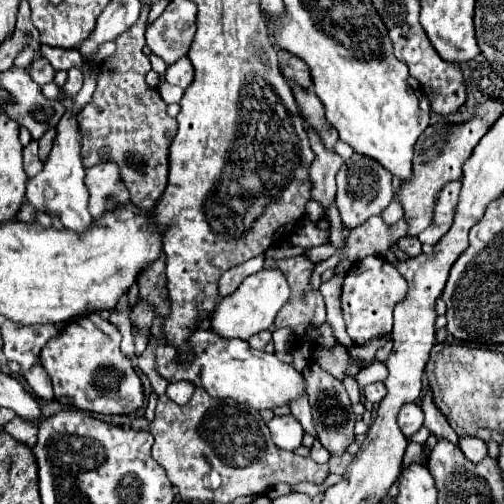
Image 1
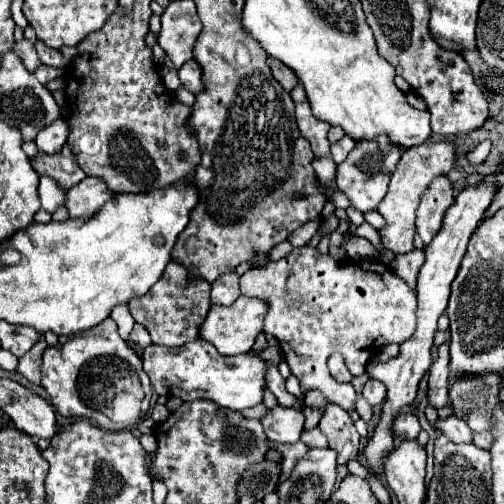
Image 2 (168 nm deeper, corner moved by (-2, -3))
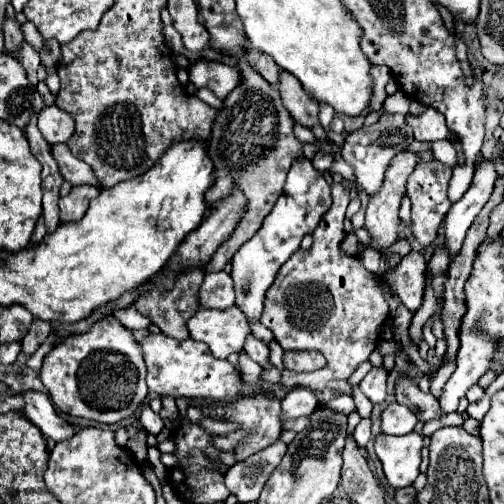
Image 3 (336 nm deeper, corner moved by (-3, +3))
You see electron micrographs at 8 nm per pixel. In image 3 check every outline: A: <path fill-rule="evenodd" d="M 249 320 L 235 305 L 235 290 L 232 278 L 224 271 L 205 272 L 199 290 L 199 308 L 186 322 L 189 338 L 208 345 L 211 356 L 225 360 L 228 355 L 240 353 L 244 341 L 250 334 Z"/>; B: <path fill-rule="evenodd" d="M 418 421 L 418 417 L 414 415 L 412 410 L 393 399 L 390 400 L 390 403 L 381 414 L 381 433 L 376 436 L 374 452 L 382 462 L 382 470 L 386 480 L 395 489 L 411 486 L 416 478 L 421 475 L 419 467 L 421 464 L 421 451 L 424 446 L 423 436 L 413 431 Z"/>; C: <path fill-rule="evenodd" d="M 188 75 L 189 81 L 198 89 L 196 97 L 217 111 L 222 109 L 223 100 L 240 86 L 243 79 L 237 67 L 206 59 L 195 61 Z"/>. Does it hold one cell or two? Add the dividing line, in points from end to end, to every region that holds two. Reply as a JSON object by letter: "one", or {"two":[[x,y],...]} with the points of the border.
{"A":{"two":[[234,305],[225,310],[199,307]]},"B":{"two":[[412,431],[402,435],[381,433]]},"C":{"two":[[198,89],[206,87],[222,101]]}}

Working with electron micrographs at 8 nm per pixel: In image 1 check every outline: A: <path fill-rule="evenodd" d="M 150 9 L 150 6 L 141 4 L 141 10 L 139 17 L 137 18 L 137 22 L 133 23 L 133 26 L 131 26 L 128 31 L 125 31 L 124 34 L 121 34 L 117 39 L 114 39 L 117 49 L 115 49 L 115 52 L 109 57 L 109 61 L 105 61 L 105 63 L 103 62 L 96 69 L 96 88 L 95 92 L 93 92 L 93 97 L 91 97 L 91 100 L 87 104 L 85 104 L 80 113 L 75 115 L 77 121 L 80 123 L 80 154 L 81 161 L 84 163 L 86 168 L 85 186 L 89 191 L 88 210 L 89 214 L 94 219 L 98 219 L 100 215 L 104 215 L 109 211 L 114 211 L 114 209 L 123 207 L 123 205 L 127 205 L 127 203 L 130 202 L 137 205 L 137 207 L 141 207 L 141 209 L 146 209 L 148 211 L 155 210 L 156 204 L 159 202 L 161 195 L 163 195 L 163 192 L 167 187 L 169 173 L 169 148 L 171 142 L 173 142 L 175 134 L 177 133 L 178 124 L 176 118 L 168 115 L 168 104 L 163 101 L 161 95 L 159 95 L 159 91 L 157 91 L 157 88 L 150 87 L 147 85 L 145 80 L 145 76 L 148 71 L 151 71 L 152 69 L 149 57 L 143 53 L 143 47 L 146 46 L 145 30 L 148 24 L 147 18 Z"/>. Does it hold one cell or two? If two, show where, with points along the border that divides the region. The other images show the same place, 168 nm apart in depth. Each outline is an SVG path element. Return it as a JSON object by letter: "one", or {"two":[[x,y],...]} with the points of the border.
{"A":{"two":[[86,168],[101,161],[114,162],[118,167],[120,178],[128,191],[130,201]]}}

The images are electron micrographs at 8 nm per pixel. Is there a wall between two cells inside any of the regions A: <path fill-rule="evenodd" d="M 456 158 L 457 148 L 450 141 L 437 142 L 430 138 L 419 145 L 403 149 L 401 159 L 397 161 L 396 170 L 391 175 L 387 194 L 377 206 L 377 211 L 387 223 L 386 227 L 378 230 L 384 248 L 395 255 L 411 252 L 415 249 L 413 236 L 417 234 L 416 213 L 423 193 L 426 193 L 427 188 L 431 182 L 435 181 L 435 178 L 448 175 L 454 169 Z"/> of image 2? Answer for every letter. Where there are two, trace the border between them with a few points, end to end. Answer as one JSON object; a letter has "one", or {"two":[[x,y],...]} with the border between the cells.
{"A":"one"}

